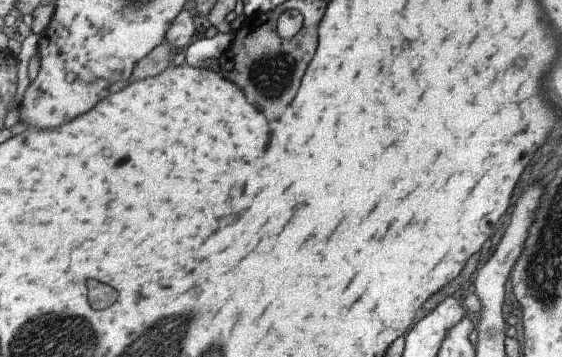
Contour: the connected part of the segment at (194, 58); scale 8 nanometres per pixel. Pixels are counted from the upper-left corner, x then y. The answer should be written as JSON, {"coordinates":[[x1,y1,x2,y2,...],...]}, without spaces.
{"coordinates":[[219,33,212,39,206,39,200,35,184,50,185,65,192,66,192,68,202,68,202,64,206,60,219,59,233,41,233,33]]}

